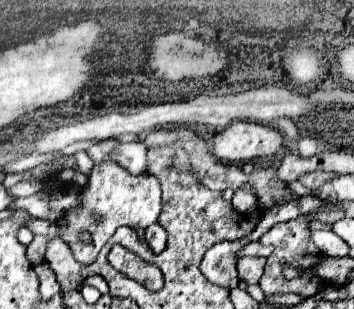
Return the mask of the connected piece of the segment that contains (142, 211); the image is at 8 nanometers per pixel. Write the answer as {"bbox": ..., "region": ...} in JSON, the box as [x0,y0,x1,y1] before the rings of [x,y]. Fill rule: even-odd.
{"bbox":[28,161,160,265],"region":[[[102,161],[102,163],[94,163],[92,171],[88,173],[88,183],[82,189],[82,209],[70,209],[64,213],[62,221],[58,223],[60,233],[56,237],[44,237],[44,235],[34,235],[32,243],[28,245],[28,259],[32,265],[38,265],[44,261],[44,253],[46,253],[46,245],[52,239],[62,239],[70,245],[75,259],[81,264],[92,264],[100,253],[100,249],[104,247],[104,243],[114,235],[114,231],[122,225],[126,227],[142,227],[146,229],[148,225],[158,221],[160,215],[160,179],[156,175],[132,175],[128,171],[124,171],[124,167],[120,167],[118,163],[112,161]],[[82,233],[90,233],[92,239],[84,241],[80,235]]]}

